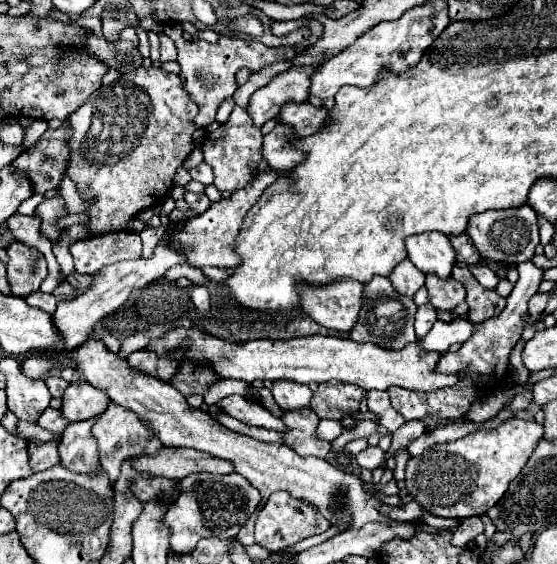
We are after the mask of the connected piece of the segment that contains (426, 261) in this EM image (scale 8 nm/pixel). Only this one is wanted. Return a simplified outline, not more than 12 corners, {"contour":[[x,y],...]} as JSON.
{"contour":[[423,232],[405,240],[409,260],[443,280],[455,266],[445,234]]}

